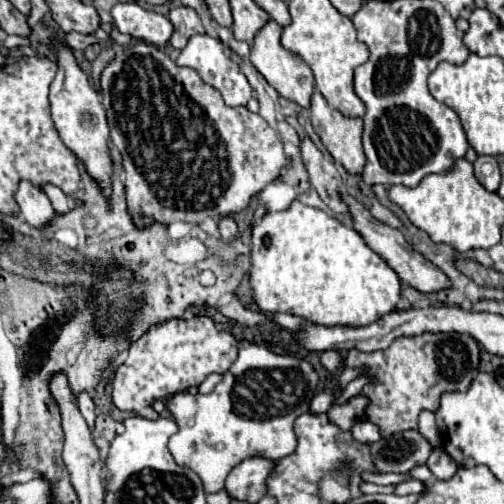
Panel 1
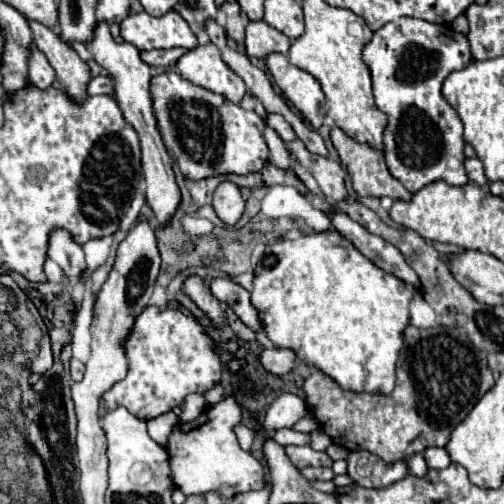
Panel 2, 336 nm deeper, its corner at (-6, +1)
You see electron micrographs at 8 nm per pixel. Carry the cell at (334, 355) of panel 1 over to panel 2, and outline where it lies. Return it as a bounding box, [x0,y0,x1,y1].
[261,346,297,374]

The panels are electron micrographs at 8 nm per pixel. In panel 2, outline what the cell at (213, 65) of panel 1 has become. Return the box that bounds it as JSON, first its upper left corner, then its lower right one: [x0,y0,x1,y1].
[177,42,247,104]

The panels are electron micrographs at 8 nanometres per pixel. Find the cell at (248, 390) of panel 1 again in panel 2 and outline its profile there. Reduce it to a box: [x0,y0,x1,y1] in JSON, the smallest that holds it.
[167,378,265,498]

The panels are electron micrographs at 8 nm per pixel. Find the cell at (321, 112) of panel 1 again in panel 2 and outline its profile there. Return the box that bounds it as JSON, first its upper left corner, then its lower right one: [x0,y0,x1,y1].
[331,126,411,200]

